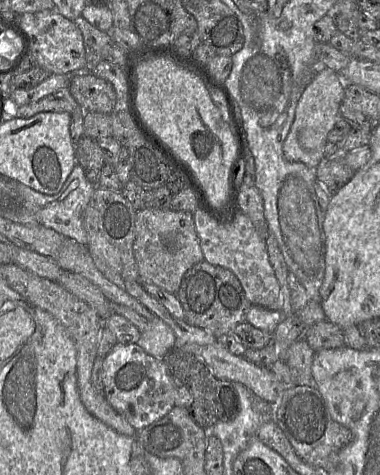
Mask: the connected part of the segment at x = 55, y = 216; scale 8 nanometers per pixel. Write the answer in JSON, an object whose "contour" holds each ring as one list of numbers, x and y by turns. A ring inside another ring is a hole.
{"contour":[[76,164,61,191,55,195,46,195,31,189,21,183,16,183,16,189,25,207,37,218,39,224,51,228,66,238,74,239,82,245,87,244,87,234,84,229,84,214,96,186,85,176,80,164]]}

